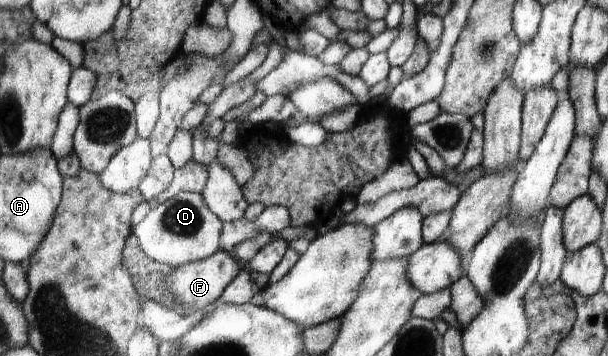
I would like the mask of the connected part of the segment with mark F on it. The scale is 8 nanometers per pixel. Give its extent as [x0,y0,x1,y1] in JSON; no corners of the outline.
[167,249,241,314]

